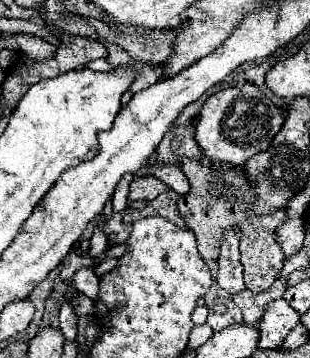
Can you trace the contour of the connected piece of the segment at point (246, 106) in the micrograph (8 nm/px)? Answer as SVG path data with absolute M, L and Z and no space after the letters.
M245 83L241 89L223 89L205 101L195 123L195 139L207 159L231 163L233 167L243 167L247 159L269 149L281 125L281 109L257 85Z

